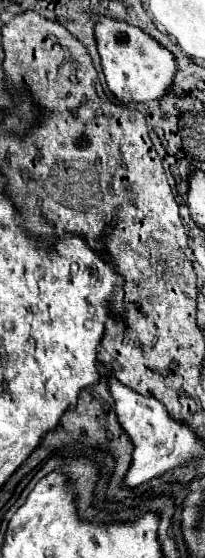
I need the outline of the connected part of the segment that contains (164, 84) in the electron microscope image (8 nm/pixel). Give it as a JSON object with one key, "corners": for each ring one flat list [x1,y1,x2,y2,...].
{"corners":[[98,18,96,42,102,58,106,84,110,92,116,96,116,100,120,100,122,104,130,104,142,100,156,100,168,92,176,72,176,60,166,48,162,48,146,32,120,20]]}

